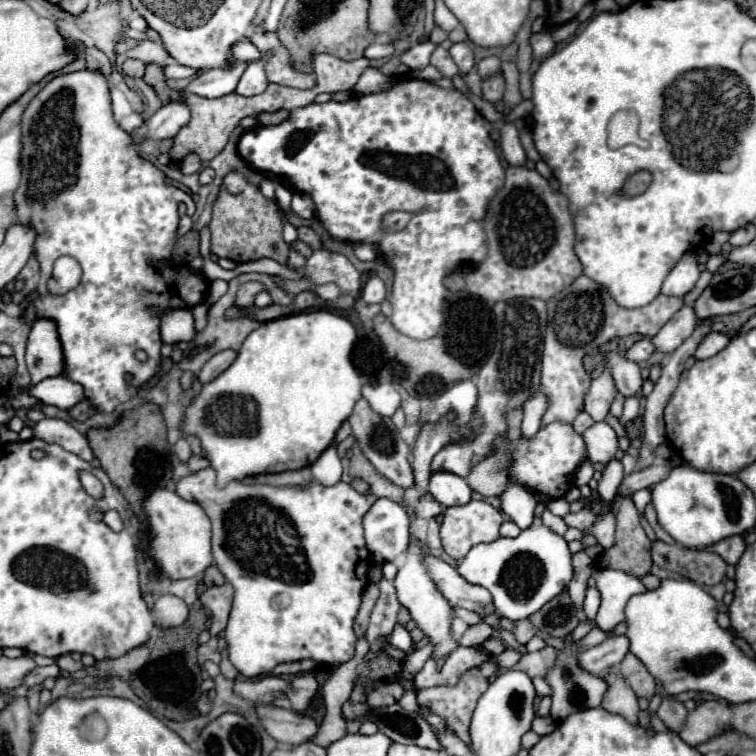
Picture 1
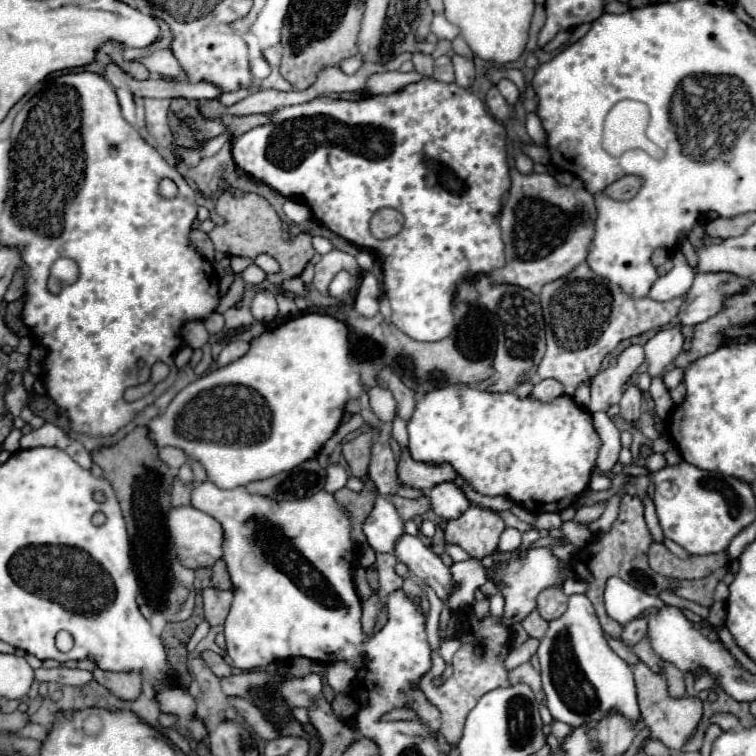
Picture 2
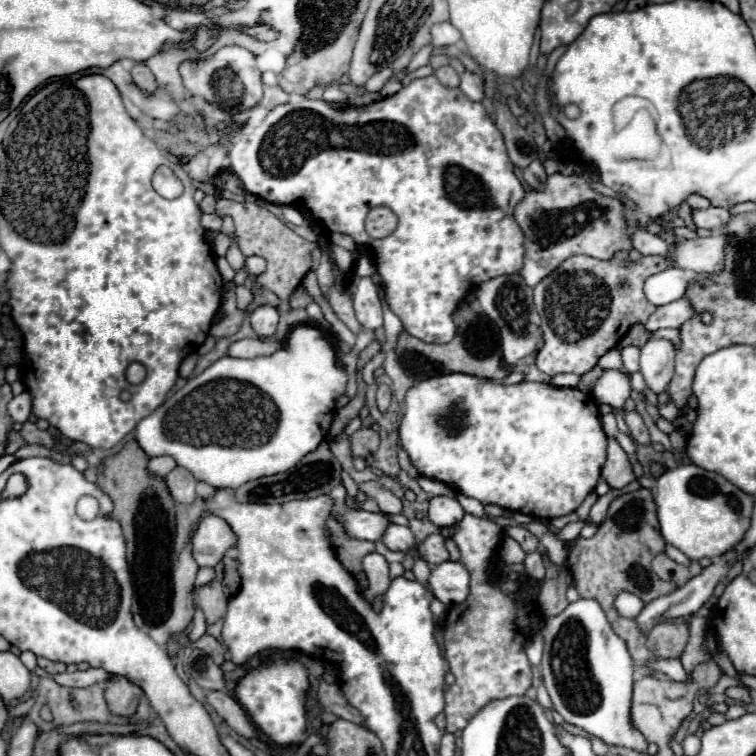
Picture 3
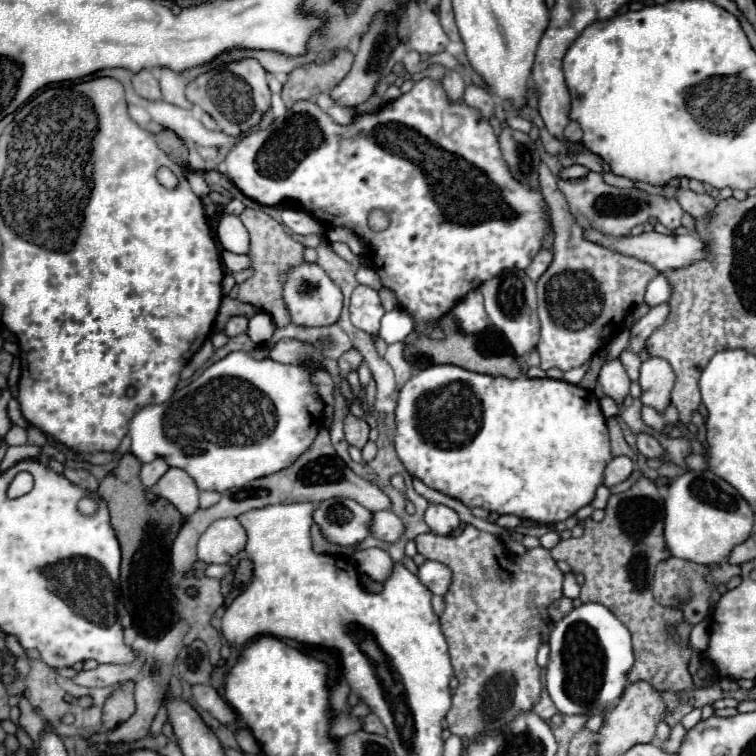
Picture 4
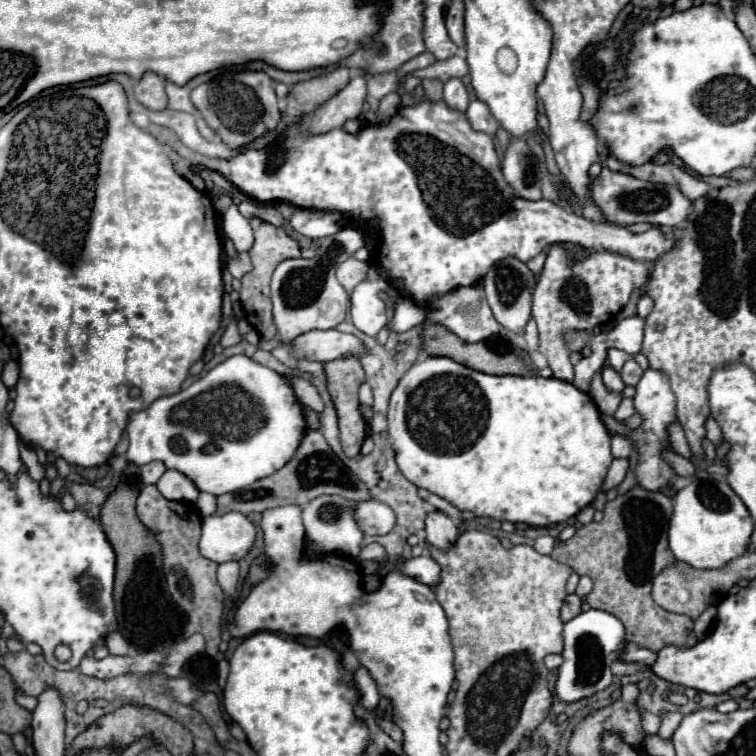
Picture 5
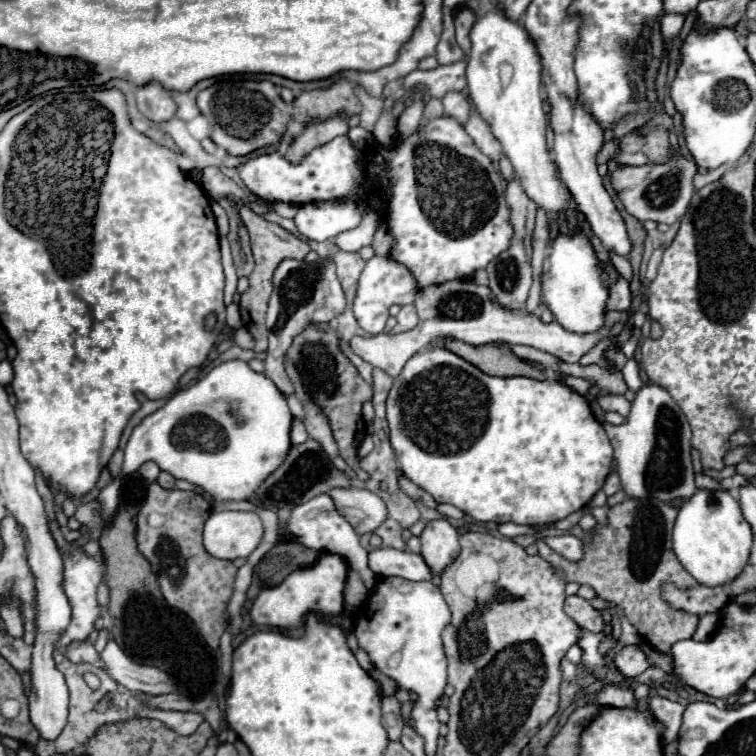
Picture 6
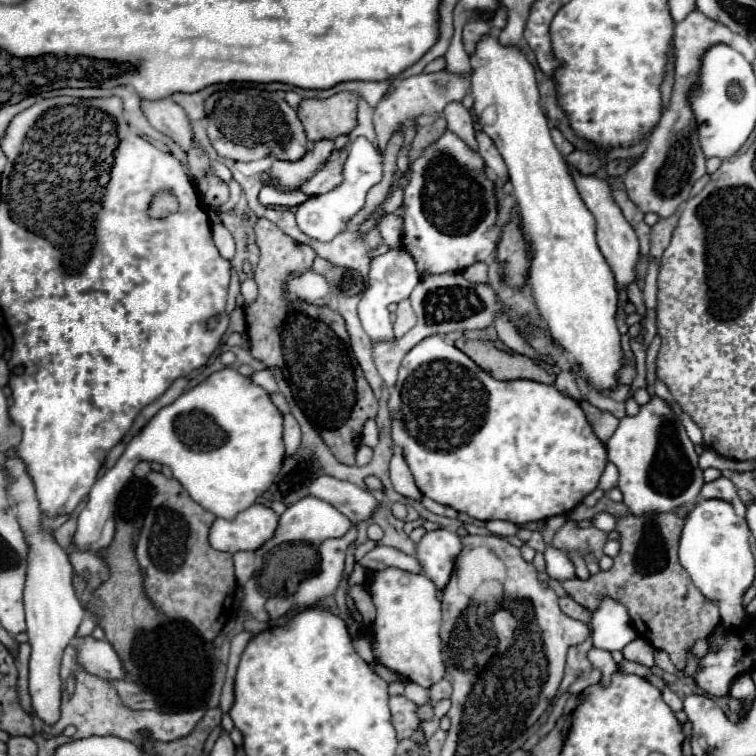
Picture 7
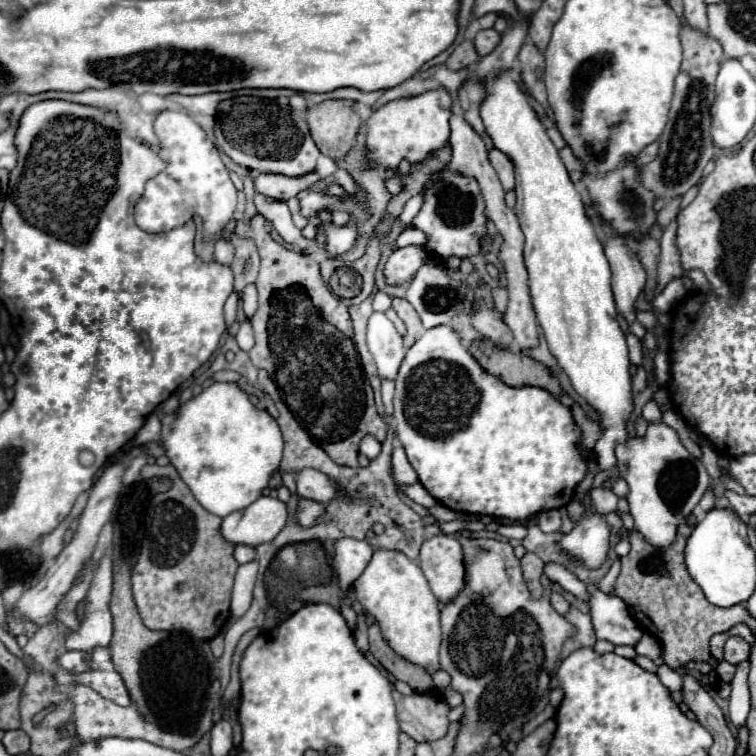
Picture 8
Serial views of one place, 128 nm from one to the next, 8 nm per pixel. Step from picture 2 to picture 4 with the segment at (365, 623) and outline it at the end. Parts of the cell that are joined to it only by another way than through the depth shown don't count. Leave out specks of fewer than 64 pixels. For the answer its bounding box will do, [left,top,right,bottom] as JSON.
[354,548,394,582]

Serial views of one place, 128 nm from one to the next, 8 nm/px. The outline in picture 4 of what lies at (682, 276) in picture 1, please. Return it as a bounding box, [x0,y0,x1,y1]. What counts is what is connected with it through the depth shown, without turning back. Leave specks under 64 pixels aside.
[644,274,672,306]

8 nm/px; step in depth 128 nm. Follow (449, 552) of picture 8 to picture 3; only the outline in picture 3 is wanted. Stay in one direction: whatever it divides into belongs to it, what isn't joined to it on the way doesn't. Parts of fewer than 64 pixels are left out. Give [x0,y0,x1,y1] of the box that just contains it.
[428,496,464,526]

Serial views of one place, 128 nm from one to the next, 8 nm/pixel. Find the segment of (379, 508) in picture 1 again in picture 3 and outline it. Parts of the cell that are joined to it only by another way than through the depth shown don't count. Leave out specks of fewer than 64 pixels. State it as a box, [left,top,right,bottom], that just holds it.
[330,484,392,542]

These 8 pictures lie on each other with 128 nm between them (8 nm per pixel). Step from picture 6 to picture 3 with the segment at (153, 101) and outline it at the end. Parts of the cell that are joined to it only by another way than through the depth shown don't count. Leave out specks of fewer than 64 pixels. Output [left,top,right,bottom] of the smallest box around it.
[132,62,156,94]

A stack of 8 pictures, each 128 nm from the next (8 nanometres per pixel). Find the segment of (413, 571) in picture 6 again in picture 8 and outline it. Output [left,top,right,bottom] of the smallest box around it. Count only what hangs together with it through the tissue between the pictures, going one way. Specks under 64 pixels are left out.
[332,538,374,592]

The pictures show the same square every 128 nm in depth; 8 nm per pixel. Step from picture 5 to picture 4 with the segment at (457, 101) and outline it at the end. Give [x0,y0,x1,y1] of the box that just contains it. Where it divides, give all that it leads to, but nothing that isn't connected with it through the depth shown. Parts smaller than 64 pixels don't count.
[442,70,466,100]

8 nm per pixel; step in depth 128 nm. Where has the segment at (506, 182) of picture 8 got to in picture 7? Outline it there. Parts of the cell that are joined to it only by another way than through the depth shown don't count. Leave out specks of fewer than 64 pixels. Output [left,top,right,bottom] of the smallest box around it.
[476,130,508,182]

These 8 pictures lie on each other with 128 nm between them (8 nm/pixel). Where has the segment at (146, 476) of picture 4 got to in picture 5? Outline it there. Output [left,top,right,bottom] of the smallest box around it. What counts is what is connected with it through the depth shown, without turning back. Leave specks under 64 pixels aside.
[140,462,166,484]

